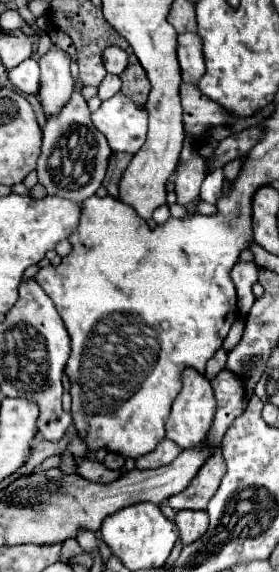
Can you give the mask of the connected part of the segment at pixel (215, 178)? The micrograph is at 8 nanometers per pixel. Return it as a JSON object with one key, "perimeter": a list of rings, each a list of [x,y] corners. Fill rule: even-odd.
{"perimeter":[[[214,169],[206,175],[202,187],[200,187],[200,199],[208,201],[208,203],[216,203],[220,193],[222,193],[222,185],[224,185],[224,173],[222,169]]]}

